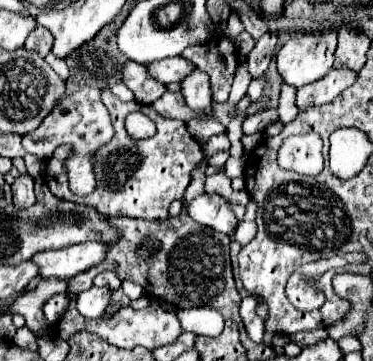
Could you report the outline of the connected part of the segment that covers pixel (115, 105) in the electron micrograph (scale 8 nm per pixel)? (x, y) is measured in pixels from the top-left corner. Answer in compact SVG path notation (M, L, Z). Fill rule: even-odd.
M107 88L101 92L101 102L107 106L111 114L111 122L115 128L115 136L107 142L97 154L93 154L93 172L97 174L97 190L87 196L75 196L69 190L69 176L65 174L65 158L69 158L69 146L59 146L51 160L47 160L45 178L47 186L61 200L71 200L77 204L89 204L97 208L105 216L129 216L129 218L145 218L145 220L165 220L169 218L169 204L177 198L183 198L185 188L191 182L191 172L201 162L201 148L197 140L189 134L185 122L163 118L151 106L141 106L139 102L121 102ZM131 108L139 108L145 116L149 116L157 132L145 140L133 140L125 130L125 118L131 114Z

